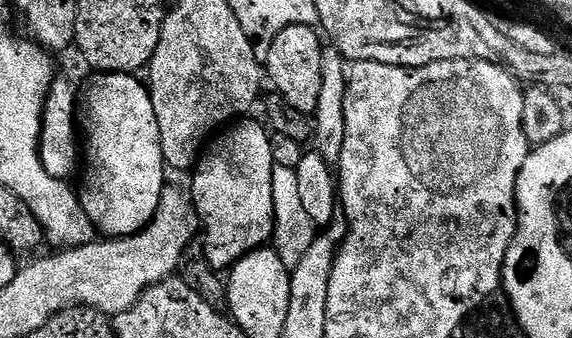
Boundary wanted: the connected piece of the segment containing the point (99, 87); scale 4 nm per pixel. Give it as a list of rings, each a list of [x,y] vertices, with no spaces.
[[[104,72],[101,74],[91,75],[91,80],[86,84],[86,93],[80,96],[80,132],[84,137],[84,171],[82,176],[82,188],[80,187],[80,199],[82,201],[82,209],[88,214],[91,223],[95,229],[103,237],[117,238],[120,236],[134,236],[141,228],[147,228],[150,220],[156,214],[156,210],[160,206],[160,198],[162,197],[163,188],[167,187],[168,169],[166,162],[162,158],[160,150],[160,126],[156,122],[156,110],[152,110],[152,98],[150,97],[150,89],[145,83],[138,81],[137,75],[128,72]]]

